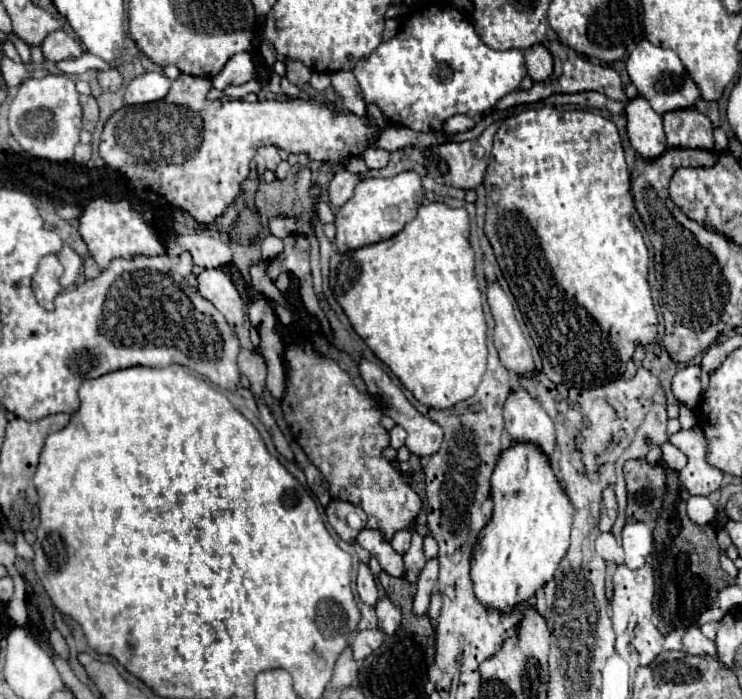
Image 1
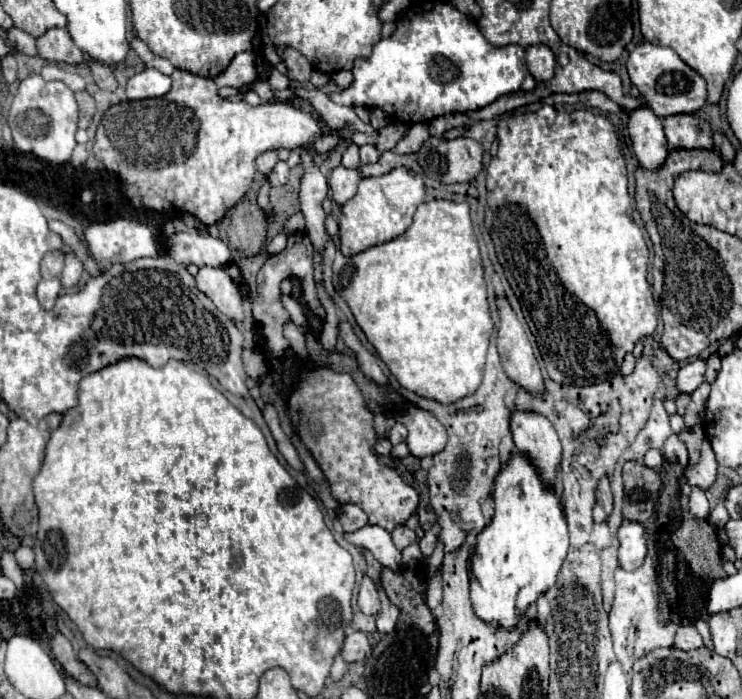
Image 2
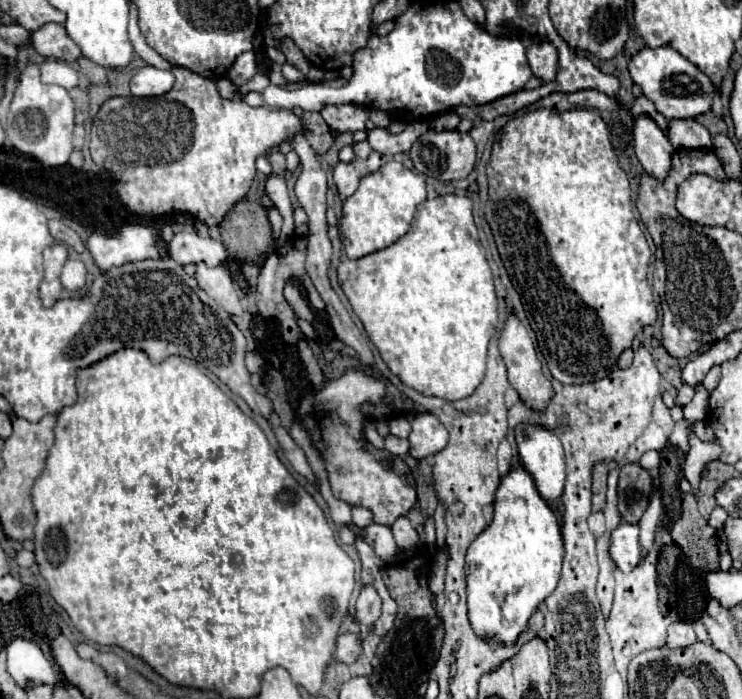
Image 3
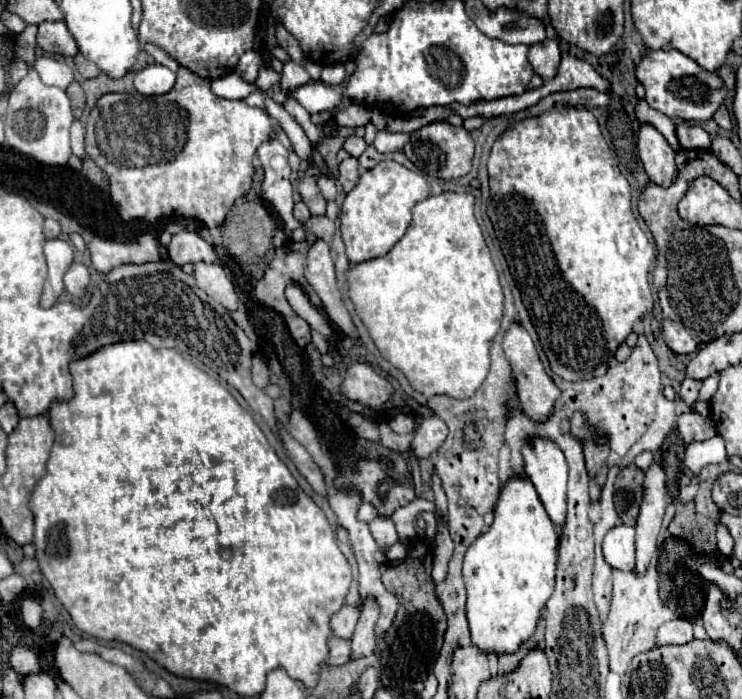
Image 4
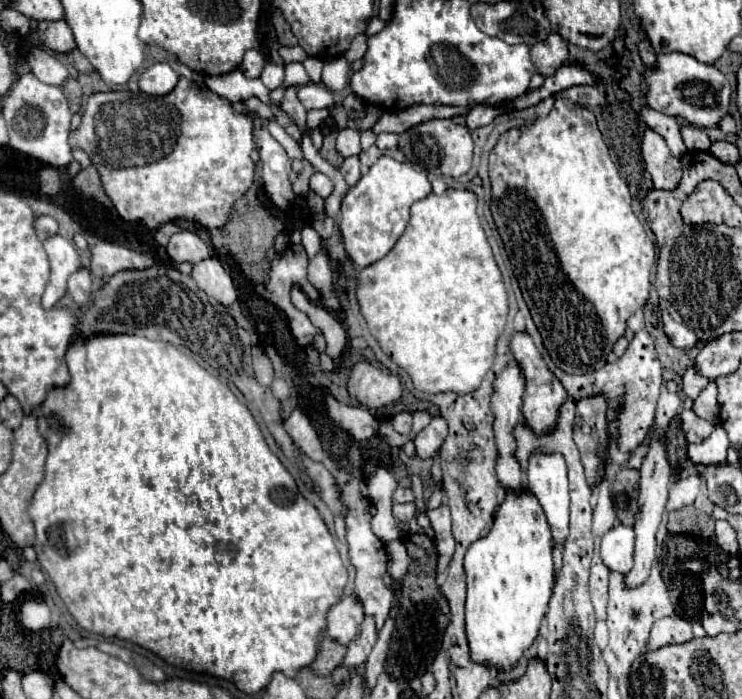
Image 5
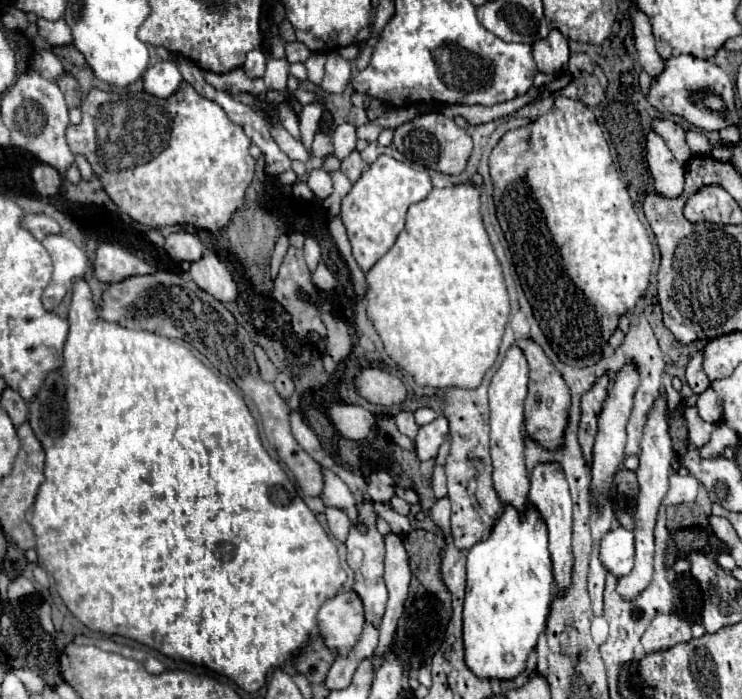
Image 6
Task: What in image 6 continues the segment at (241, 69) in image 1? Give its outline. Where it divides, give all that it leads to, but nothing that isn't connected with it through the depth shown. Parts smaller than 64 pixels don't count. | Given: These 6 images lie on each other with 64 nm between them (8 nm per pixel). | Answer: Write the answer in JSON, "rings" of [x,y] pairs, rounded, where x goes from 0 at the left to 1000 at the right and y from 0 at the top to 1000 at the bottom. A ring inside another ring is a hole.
{"rings":[[[350,72],[334,74],[332,89],[329,89],[326,97],[329,97],[332,109],[337,109],[337,112],[353,112],[356,100],[358,100],[358,80],[356,80],[356,74],[350,74]]]}

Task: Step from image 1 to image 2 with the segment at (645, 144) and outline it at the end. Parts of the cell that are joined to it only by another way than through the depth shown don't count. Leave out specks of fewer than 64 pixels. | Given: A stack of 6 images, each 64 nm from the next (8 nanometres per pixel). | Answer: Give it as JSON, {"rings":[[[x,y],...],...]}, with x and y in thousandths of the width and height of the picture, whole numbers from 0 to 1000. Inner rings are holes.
{"rings":[[[876,155],[854,157],[849,163],[846,189],[863,235],[868,240],[889,240],[889,235],[895,235],[903,217],[892,186],[892,172]]]}

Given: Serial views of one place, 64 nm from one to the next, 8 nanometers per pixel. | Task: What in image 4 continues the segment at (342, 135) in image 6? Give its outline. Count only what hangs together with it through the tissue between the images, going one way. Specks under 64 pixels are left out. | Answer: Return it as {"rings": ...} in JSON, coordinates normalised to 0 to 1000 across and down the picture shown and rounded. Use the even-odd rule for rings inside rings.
{"rings":[[[469,195],[466,200],[464,200],[464,209],[461,209],[472,223],[477,223],[477,226],[482,226],[491,215],[493,215],[493,203],[488,200],[488,197],[482,197],[482,195]]]}

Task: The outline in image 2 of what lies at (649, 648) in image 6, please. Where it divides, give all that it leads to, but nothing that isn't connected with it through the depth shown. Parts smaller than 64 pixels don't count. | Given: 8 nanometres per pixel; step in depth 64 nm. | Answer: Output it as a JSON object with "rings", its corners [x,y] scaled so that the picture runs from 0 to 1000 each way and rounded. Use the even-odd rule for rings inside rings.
{"rings":[[[927,893],[927,896],[916,896],[908,907],[908,927],[916,927],[916,930],[935,930],[935,927],[943,927],[949,924],[941,901],[935,898],[935,893]]]}

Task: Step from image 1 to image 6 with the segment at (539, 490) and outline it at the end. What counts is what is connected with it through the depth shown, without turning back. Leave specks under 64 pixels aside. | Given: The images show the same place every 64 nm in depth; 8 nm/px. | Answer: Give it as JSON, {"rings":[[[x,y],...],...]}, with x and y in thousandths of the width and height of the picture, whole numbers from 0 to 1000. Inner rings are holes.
{"rings":[[[690,724],[679,727],[663,764],[633,784],[631,830],[625,856],[625,947],[644,967],[658,973],[690,973],[709,959],[709,944],[722,927],[728,904],[736,898],[736,884],[747,856],[744,801],[739,790],[739,758],[722,727],[712,724],[701,738]]]}

